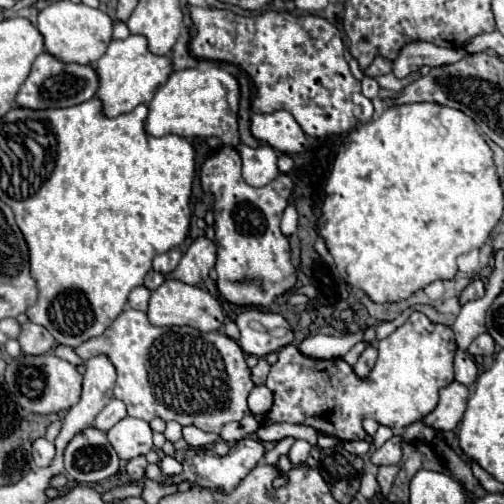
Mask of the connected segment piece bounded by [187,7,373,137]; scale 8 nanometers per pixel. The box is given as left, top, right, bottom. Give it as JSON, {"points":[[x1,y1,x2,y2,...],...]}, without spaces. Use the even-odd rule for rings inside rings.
{"points":[[187,7,197,29,189,49,197,59,239,65,257,89,253,113,289,111,311,137,347,133,371,121,373,103,361,93,361,83,351,75,339,29,325,17,311,13,265,11,263,15,235,15,225,9]]}

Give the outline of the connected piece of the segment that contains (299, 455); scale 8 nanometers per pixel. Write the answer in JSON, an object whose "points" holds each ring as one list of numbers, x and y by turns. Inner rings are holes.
{"points":[[303,439,296,440,290,451,288,457,291,459,293,465,299,465,299,463,306,463,307,458,310,455,311,445]]}

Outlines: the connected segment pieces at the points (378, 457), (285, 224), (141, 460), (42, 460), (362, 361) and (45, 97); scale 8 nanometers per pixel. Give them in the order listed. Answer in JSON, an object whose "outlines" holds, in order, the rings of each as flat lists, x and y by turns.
{"outlines":[[[391,437,383,447,375,449,371,453,371,463,373,465,395,465,401,459,401,437]],[[289,205,283,213,283,221,281,221,281,231,283,235,293,235,297,229,297,211,293,205]],[[135,457,127,463,127,473,131,479,143,479,145,477,145,467,147,467,147,459,145,457]],[[37,439,33,443,33,459,37,467,49,467,55,459,55,445,47,439]],[[367,347,367,349,363,351,363,355,359,357,359,361,355,363,355,367,353,367,355,373,357,373,357,377,359,377,359,379,365,379,365,377,371,373,375,361,377,361,377,349,375,349,375,347]],[[41,53,33,63,27,81,19,87,15,103,17,103,17,107,25,107,25,109,33,109,33,111,73,107,73,105,93,99,95,91,97,91,97,73,93,73,93,67,61,65,61,61,53,61,53,57,49,57,49,53]]]}

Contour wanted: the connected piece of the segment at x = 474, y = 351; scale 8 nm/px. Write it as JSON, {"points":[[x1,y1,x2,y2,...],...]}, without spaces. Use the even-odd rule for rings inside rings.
{"points":[[489,333,479,335,467,349,469,355,481,355,481,357,491,357,495,353,495,341,489,337]]}

